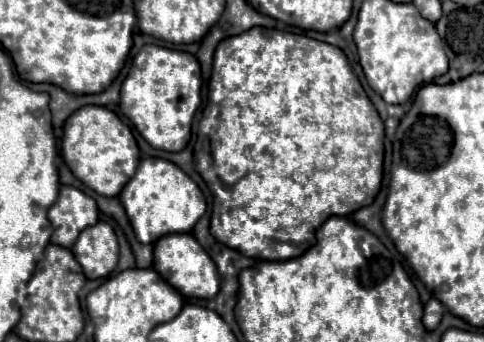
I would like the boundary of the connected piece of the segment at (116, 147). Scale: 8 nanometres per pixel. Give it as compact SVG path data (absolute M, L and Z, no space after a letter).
M85 105L65 121L61 155L77 179L105 197L117 197L139 163L139 147L131 129L113 111L99 105Z

